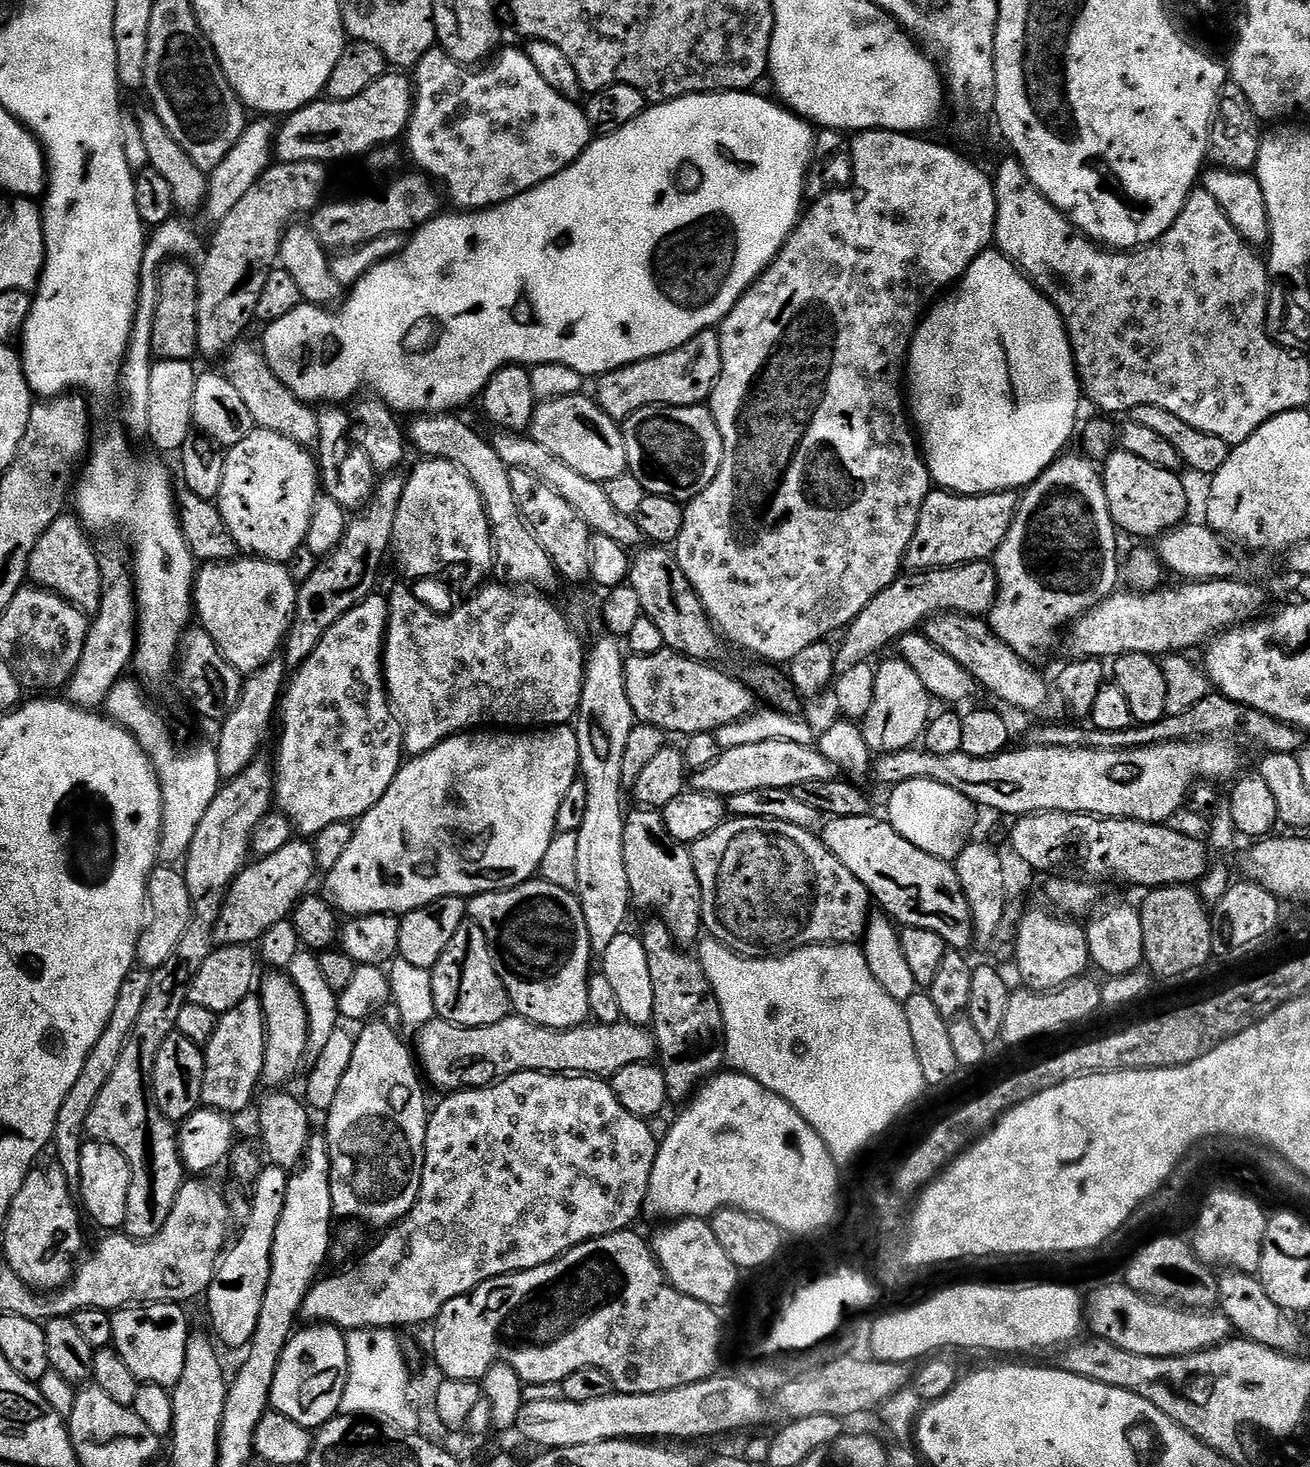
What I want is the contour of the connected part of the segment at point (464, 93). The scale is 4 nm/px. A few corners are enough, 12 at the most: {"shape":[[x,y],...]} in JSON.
{"shape":[[523,47],[414,69],[408,156],[479,212],[566,170],[583,107]]}

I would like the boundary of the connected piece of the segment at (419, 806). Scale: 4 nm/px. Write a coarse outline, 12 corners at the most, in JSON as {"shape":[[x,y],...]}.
{"shape":[[572,726],[405,759],[326,874],[345,917],[533,879]]}

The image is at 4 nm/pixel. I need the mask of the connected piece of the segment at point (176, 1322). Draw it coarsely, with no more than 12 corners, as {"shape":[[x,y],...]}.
{"shape":[[178,1304],[112,1313],[111,1347],[141,1384],[182,1378],[190,1335]]}

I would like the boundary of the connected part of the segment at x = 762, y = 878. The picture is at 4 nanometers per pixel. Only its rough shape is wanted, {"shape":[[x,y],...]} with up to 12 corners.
{"shape":[[737,816],[691,845],[739,956],[851,944],[870,893],[815,831]]}

